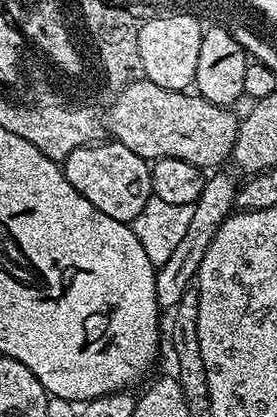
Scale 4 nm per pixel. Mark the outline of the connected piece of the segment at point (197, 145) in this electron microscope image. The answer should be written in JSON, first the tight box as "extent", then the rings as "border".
{"extent":[105,77,240,169],"border":[[[145,77],[129,84],[123,91],[118,92],[114,99],[115,104],[112,105],[111,112],[108,110],[105,115],[110,134],[115,134],[112,135],[114,142],[133,149],[133,153],[137,153],[142,159],[154,161],[165,157],[177,157],[200,169],[219,169],[222,168],[219,166],[223,162],[231,159],[240,124],[231,109],[218,107],[215,103],[200,99],[187,91],[170,91],[161,85],[150,83]]]}

